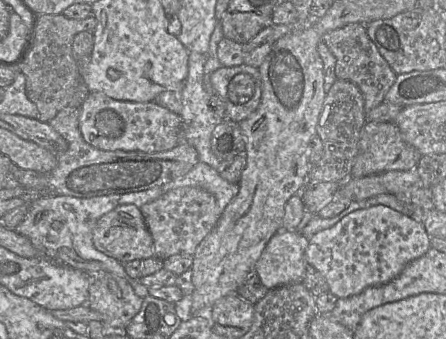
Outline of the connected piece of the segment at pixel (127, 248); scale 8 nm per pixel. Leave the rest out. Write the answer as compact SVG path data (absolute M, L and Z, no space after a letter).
M134 204L119 205L99 218L93 229L92 240L97 250L123 264L154 256L152 235L146 226L140 209Z

